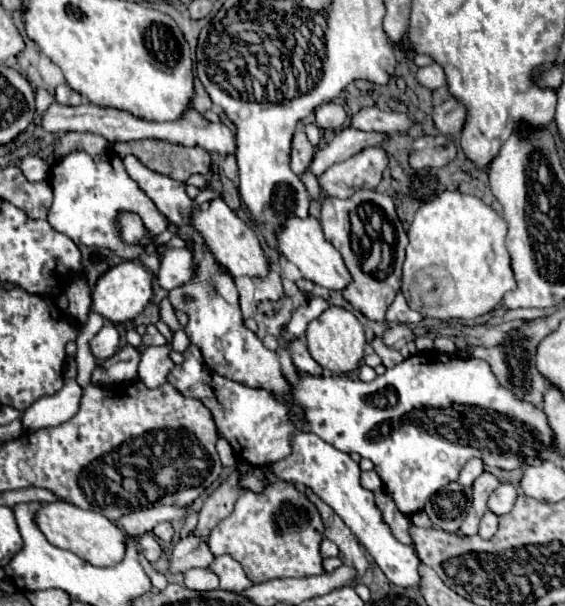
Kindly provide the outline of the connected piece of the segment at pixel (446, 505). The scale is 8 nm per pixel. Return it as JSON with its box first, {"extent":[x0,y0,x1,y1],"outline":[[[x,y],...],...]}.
{"extent":[424,481,472,533],"outline":[[[454,481],[442,487],[438,493],[434,493],[428,499],[424,511],[432,519],[434,527],[456,533],[464,519],[464,511],[470,507],[470,499],[472,499],[472,487],[464,487]]]}

